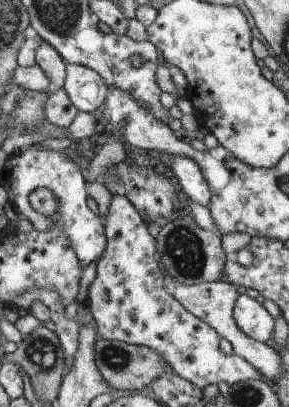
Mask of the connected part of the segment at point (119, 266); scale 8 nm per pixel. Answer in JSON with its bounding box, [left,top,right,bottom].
[88,195,261,391]

